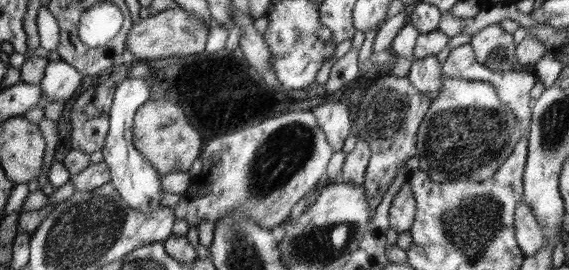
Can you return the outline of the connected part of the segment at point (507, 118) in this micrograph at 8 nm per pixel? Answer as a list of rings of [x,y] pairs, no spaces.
[[[444,77],[442,90],[431,100],[418,129],[419,169],[437,183],[463,175],[473,181],[486,181],[504,165],[522,135],[517,116],[500,100],[494,85]]]

